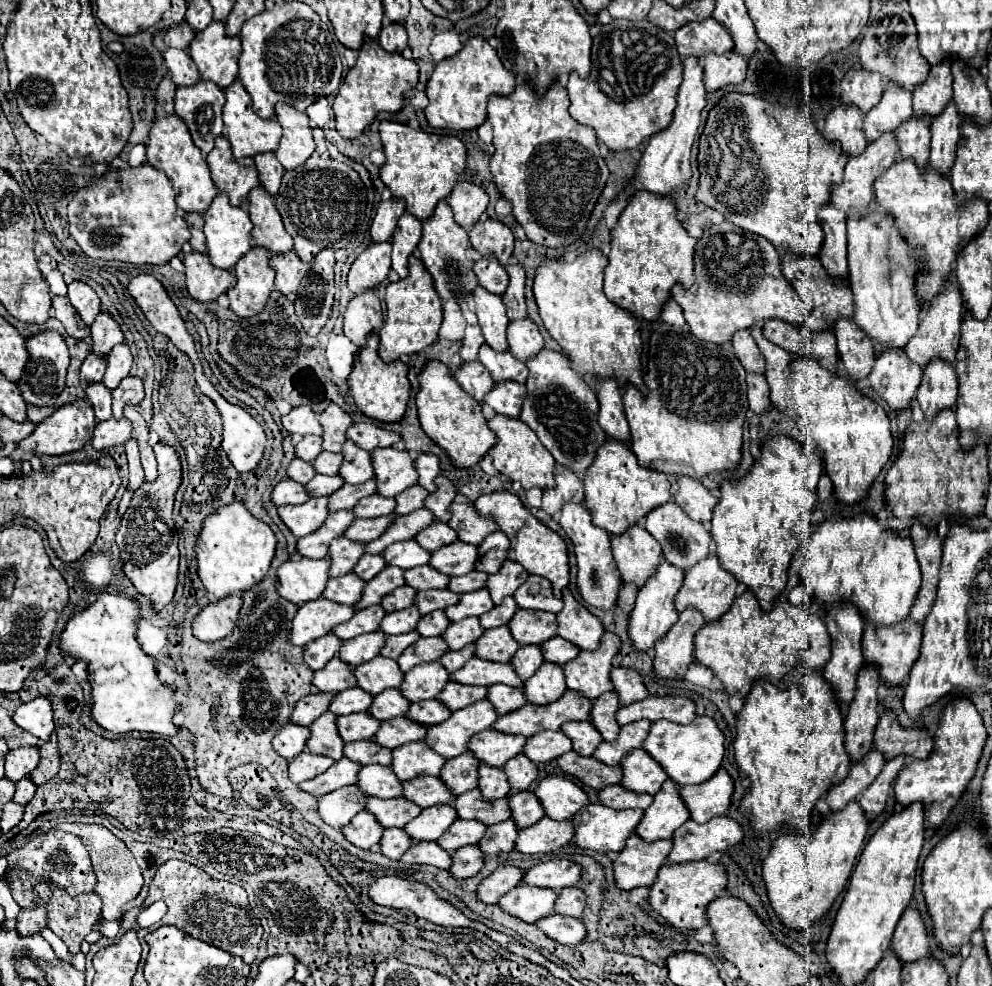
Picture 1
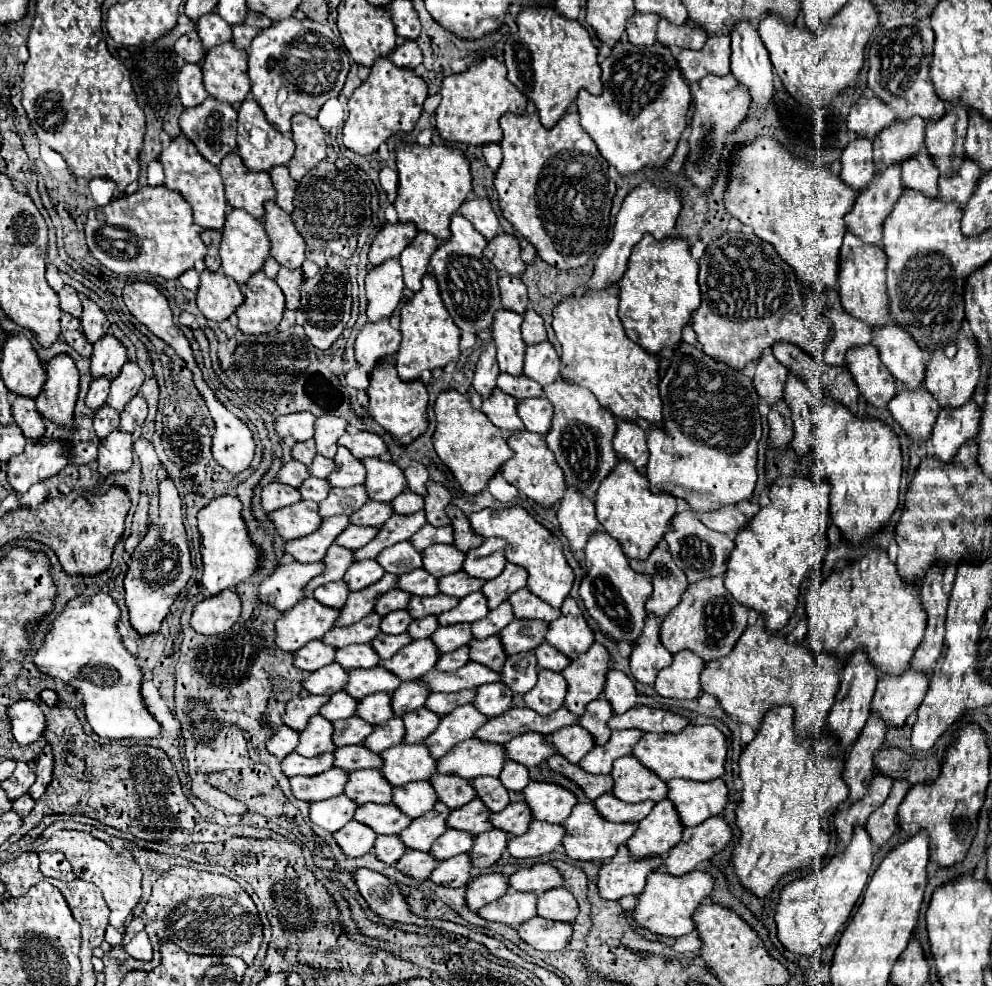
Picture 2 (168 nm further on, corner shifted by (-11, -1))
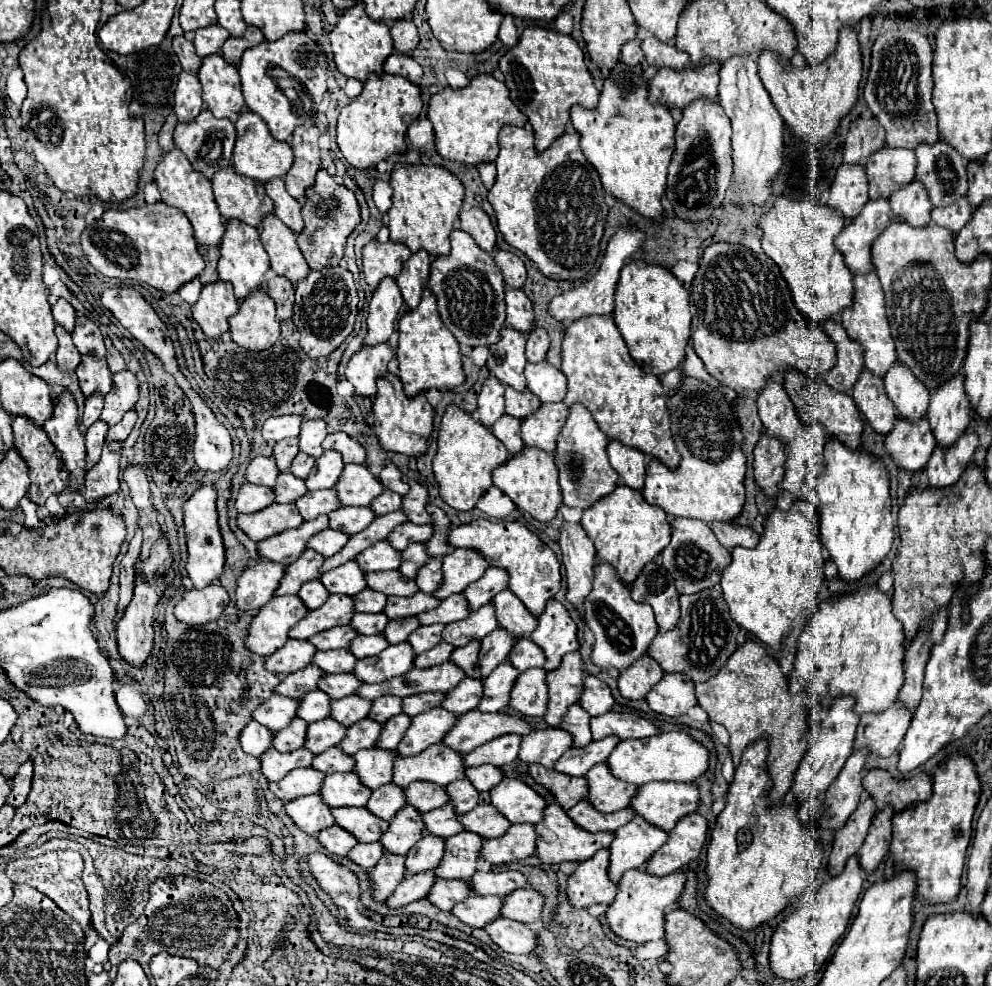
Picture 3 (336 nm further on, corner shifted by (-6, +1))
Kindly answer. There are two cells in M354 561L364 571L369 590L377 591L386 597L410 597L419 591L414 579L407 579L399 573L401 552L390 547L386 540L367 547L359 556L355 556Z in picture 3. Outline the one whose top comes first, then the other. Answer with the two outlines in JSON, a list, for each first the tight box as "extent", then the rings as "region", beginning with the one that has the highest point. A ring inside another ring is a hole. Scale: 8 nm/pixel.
[{"extent":[354,540,402,573],"region":[[[383,540],[367,547],[367,550],[361,551],[359,556],[355,556],[354,561],[357,562],[364,573],[389,571],[398,570],[402,556],[401,552],[390,547],[389,543]]]},{"extent":[364,570,419,597],"region":[[[399,570],[364,573],[369,590],[377,591],[386,597],[410,597],[419,591],[414,579],[407,579]]]}]

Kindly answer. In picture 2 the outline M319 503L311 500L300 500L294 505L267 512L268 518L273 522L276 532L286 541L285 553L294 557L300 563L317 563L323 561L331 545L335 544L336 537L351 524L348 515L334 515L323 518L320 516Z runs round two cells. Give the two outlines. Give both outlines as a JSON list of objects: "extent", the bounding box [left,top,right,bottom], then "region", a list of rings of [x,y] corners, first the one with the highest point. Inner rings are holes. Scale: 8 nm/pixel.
[{"extent":[267,500,323,541],"region":[[[300,500],[294,505],[267,512],[276,532],[284,541],[293,541],[314,533],[323,521],[320,516],[319,503],[311,500]]]},{"extent":[284,514,350,563],"region":[[[344,514],[323,518],[314,533],[310,533],[307,537],[287,541],[284,545],[285,553],[290,554],[300,563],[323,561],[329,547],[335,544],[336,537],[350,524],[350,517]]]}]

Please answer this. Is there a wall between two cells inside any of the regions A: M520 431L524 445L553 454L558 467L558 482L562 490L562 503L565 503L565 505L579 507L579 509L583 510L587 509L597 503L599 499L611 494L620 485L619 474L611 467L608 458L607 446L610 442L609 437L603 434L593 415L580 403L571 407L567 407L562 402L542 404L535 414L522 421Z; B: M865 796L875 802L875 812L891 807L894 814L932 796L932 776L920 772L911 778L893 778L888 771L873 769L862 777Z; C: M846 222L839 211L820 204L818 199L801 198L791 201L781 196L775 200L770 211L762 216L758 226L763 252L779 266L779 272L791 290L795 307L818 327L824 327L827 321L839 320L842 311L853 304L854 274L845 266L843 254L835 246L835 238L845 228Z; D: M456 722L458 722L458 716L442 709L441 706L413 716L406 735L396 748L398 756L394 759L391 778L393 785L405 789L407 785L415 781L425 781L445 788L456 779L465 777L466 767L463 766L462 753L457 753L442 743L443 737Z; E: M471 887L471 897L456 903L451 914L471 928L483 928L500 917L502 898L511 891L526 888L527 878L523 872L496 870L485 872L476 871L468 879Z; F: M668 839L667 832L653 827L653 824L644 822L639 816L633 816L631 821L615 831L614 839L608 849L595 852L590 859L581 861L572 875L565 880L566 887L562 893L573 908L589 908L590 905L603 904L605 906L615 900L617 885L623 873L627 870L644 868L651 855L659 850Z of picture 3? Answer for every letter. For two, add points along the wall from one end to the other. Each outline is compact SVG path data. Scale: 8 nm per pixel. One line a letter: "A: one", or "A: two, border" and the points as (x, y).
A: two, border (569, 407), (567, 418), (557, 435), (557, 445), (554, 454)
B: one
C: one
D: two, border (441, 742), (434, 742), (410, 756), (398, 756)
E: two, border (472, 894), (494, 894), (501, 898)
F: two, border (608, 849), (607, 873), (609, 879), (615, 884)

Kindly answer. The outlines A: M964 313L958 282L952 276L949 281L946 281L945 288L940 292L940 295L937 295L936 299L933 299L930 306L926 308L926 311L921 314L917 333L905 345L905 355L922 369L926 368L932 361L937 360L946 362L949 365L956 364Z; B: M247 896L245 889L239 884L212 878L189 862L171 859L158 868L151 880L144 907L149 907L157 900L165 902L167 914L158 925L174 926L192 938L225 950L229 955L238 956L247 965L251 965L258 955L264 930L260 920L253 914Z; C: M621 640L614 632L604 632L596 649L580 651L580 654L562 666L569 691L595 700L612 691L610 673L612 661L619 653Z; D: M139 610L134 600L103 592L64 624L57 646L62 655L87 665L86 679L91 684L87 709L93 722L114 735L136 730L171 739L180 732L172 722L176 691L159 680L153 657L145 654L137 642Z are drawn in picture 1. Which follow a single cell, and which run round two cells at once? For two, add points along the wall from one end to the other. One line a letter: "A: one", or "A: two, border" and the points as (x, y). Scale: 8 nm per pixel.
A: one
B: one
C: one
D: one

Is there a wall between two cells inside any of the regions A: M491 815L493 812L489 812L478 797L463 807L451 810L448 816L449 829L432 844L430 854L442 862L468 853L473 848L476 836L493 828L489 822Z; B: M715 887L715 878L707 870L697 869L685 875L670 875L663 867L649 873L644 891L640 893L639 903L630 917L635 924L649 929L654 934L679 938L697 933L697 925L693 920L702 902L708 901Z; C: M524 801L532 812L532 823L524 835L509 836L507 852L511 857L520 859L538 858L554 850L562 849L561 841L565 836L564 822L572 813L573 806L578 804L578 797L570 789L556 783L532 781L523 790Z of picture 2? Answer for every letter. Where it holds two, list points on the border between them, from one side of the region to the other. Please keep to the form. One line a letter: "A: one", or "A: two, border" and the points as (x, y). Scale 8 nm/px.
A: two, border (449, 828), (461, 828), (475, 836)
B: one
C: two, border (533, 820), (537, 819), (562, 824)

